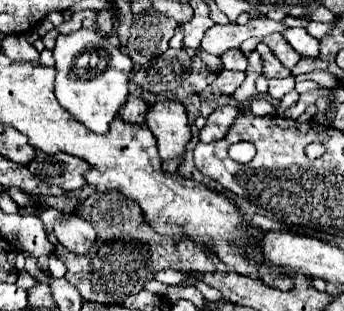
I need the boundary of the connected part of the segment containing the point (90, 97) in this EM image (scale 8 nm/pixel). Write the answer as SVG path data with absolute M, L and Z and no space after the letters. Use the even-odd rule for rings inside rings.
M76 30L70 34L58 34L56 46L54 46L54 58L56 58L56 78L54 78L54 92L58 102L72 112L84 126L88 126L96 134L106 134L110 122L118 116L120 106L128 98L128 78L132 72L134 62L124 54L122 50L110 46L108 48L108 64L100 72L96 68L78 68L76 60L82 56L82 38L76 40Z

